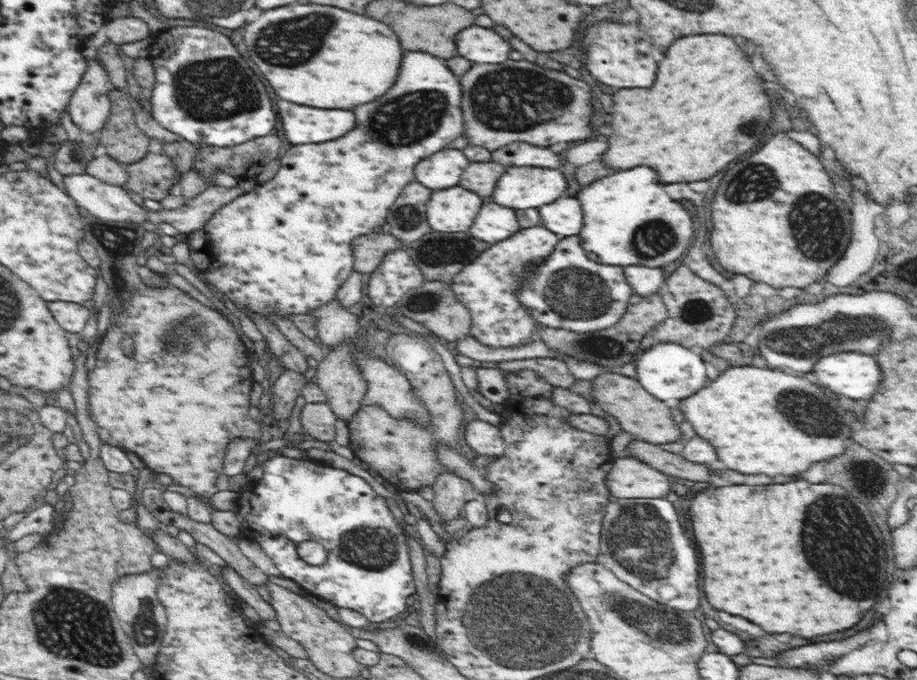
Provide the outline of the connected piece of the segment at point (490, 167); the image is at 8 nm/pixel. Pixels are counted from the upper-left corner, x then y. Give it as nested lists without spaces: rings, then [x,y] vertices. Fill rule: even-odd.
[[[492,160],[490,162],[471,162],[462,172],[458,185],[488,200],[496,188],[496,182],[506,172],[506,169],[504,165]]]

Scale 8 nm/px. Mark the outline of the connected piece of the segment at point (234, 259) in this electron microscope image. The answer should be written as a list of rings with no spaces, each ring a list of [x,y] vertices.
[[[408,52],[404,56],[404,64],[400,68],[400,78],[396,80],[396,86],[388,90],[382,98],[370,104],[362,104],[360,108],[354,108],[356,114],[356,128],[354,132],[348,132],[336,140],[320,142],[318,144],[308,143],[291,146],[284,156],[281,157],[281,166],[275,177],[262,184],[257,184],[252,192],[238,196],[216,211],[201,228],[207,240],[202,246],[202,252],[211,258],[211,264],[196,264],[195,272],[197,276],[212,286],[218,294],[226,296],[230,302],[233,302],[244,313],[248,312],[252,316],[261,316],[270,322],[274,316],[290,318],[294,314],[310,314],[312,310],[328,304],[330,300],[336,298],[338,288],[346,282],[349,274],[354,270],[354,257],[352,256],[352,240],[359,236],[379,231],[380,227],[386,222],[388,208],[394,204],[398,196],[404,191],[408,183],[416,181],[414,168],[420,160],[432,156],[435,152],[451,146],[453,140],[464,133],[464,117],[461,107],[462,88],[460,88],[459,77],[454,74],[446,60],[426,54],[426,52]]]

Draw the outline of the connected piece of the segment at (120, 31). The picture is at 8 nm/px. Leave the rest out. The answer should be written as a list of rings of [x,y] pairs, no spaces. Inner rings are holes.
[[[133,16],[114,18],[107,20],[98,32],[88,37],[83,42],[82,54],[84,59],[95,59],[97,51],[106,46],[106,43],[114,43],[116,46],[136,42],[148,38],[150,28],[145,21]]]

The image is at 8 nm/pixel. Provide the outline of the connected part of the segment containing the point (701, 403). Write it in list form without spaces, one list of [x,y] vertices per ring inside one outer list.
[[[744,364],[729,366],[718,376],[718,380],[714,380],[710,386],[702,388],[700,392],[684,400],[680,408],[686,420],[692,424],[692,428],[702,438],[714,444],[718,458],[730,470],[736,470],[742,474],[764,474],[770,478],[794,476],[794,474],[806,472],[808,466],[814,462],[824,462],[824,460],[844,455],[848,436],[853,434],[860,422],[857,408],[846,410],[840,404],[839,395],[831,392],[830,389],[816,385],[802,375],[796,376],[778,369]]]

